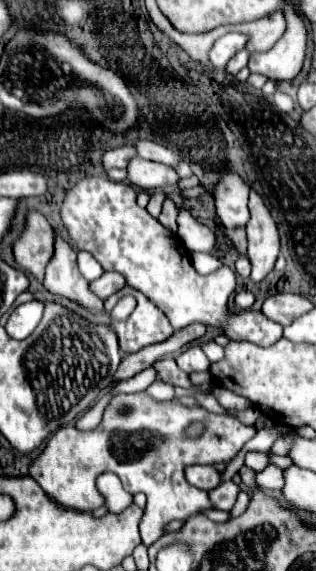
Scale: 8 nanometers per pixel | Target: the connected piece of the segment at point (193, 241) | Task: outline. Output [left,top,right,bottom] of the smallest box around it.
[176,211,216,251]

